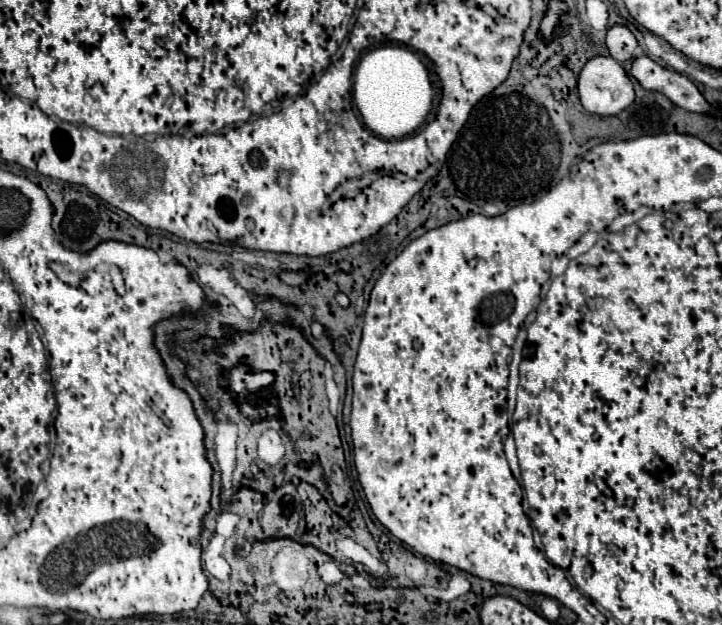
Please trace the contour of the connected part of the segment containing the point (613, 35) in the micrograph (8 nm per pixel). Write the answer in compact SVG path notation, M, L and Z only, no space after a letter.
M613 26L607 30L607 48L617 62L631 60L635 46L637 46L637 40L625 26Z

